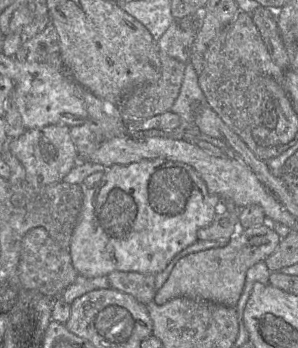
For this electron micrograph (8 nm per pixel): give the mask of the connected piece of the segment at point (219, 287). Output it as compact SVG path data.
M266 218L262 225L240 229L224 247L206 249L181 258L164 285L156 292L154 302L162 305L173 298L184 296L235 307L244 288L248 269L269 257L282 239L268 221Z

